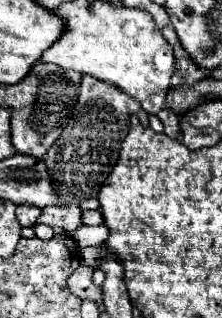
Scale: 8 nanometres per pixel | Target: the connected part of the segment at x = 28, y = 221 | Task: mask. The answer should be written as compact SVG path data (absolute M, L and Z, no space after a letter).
M18 205L18 209L16 209L16 217L22 227L34 227L40 213L42 213L42 209L32 207L32 205Z

